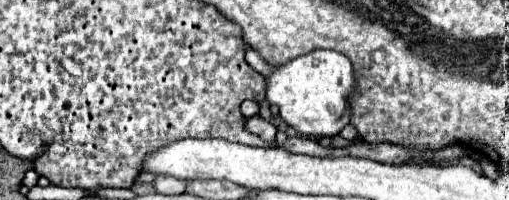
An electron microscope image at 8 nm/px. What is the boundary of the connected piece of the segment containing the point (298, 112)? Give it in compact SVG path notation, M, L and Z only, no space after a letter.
M318 49L296 57L286 65L274 67L266 83L266 101L278 105L280 117L302 135L334 137L350 123L348 95L354 89L354 71L350 59L338 51Z

